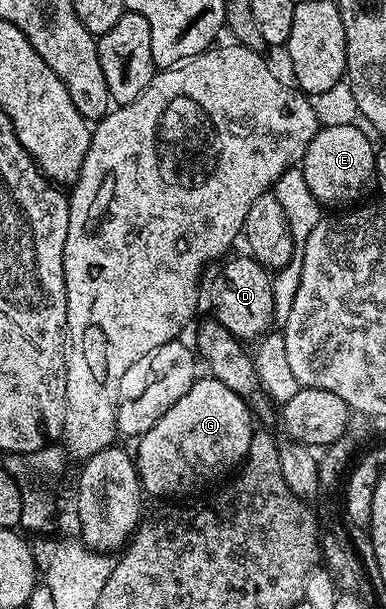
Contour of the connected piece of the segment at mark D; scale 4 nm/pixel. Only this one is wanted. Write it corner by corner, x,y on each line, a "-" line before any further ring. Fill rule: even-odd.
250,255
236,257
233,261
225,260
219,266
220,274
216,277
216,286
212,289
212,309
215,320
220,322
226,331
230,331
241,342
255,342
264,337
273,328
275,319
274,295
269,270

